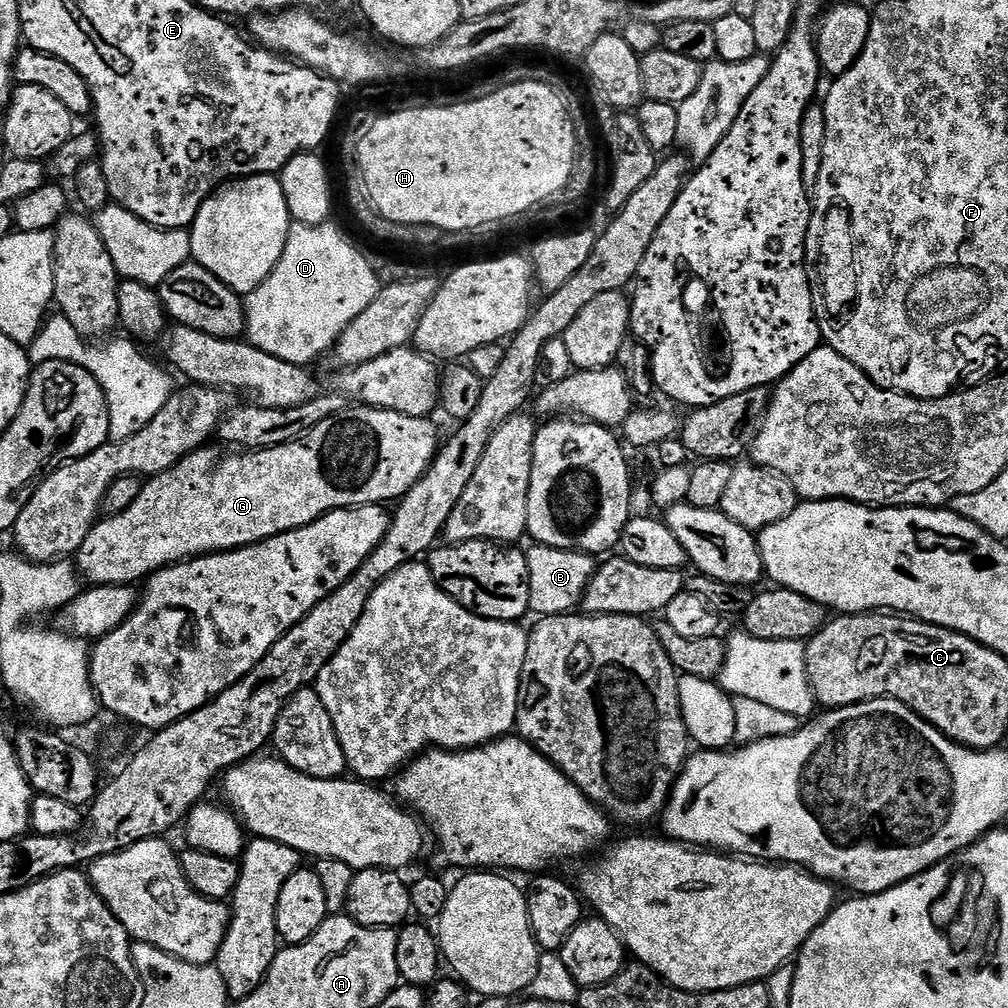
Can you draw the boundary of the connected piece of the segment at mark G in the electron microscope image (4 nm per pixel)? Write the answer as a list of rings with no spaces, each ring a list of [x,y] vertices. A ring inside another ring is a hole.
[[[352,406],[349,412],[337,411],[327,416],[318,426],[314,426],[304,436],[297,440],[291,440],[288,444],[274,446],[273,448],[262,448],[259,450],[244,450],[240,456],[224,456],[220,460],[220,452],[213,446],[205,446],[188,456],[181,456],[176,464],[162,474],[151,477],[143,485],[141,493],[136,501],[132,502],[129,509],[116,515],[105,515],[97,519],[96,525],[86,534],[86,542],[78,549],[74,557],[74,563],[83,579],[89,585],[99,586],[102,584],[131,584],[135,585],[136,580],[143,581],[160,572],[164,568],[170,568],[173,564],[185,563],[189,558],[198,556],[210,556],[214,552],[230,552],[234,548],[247,548],[250,544],[261,544],[263,540],[274,538],[283,532],[293,532],[318,518],[322,518],[327,512],[333,512],[339,508],[357,508],[363,504],[384,504],[399,501],[411,488],[424,477],[424,472],[430,467],[436,458],[437,451],[442,443],[442,436],[436,433],[436,428],[431,419],[422,416],[407,416],[398,414],[394,410],[382,410],[381,408],[366,408],[363,406]]]

